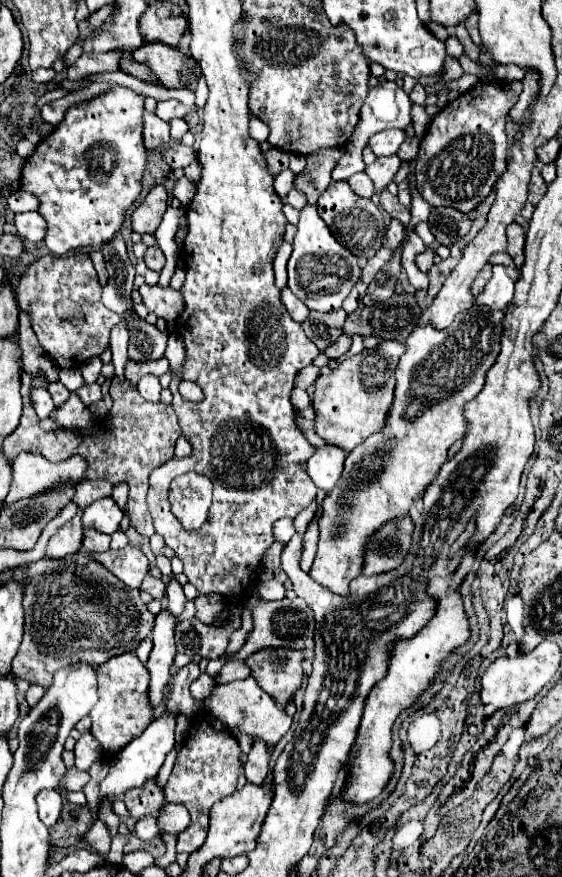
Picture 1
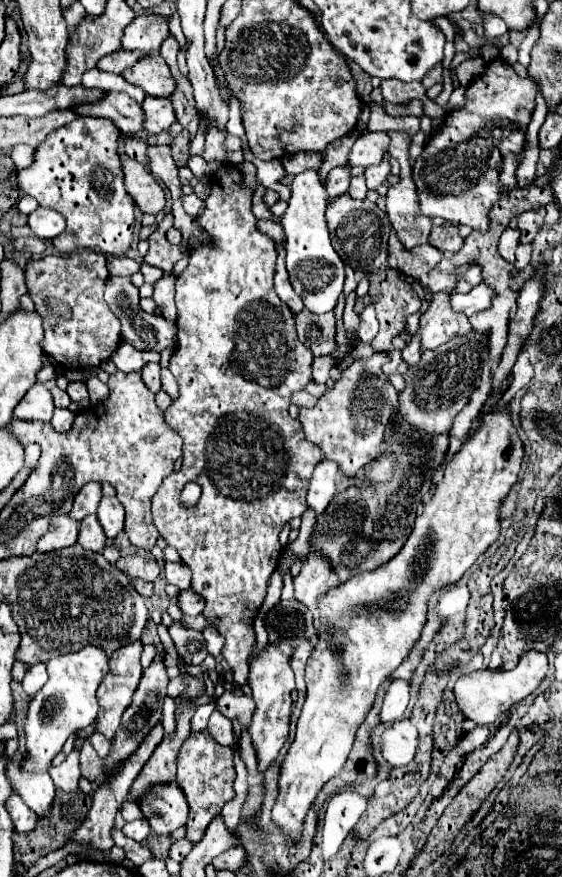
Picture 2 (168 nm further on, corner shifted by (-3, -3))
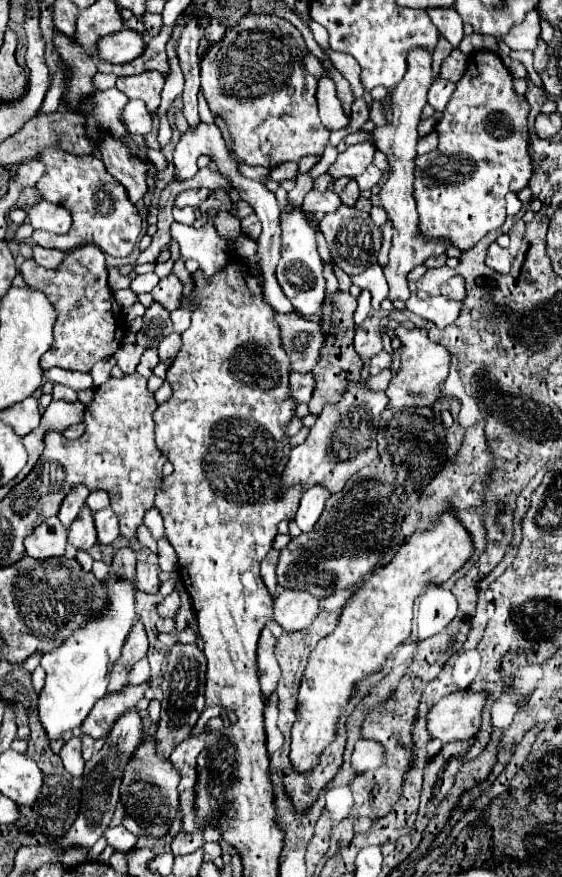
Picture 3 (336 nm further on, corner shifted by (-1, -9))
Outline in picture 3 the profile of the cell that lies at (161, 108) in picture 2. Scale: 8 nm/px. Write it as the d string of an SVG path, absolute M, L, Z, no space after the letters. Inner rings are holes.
M132 99L122 109L122 123L130 135L146 135L152 129L152 117L144 109L144 103Z

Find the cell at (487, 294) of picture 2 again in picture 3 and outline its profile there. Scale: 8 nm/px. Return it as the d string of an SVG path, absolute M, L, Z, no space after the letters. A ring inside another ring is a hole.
M412 293L410 299L406 301L406 309L410 313L416 313L418 317L434 323L438 329L444 329L446 325L456 321L456 317L460 315L462 301L448 301L442 295L440 297L428 297L426 301L422 301Z

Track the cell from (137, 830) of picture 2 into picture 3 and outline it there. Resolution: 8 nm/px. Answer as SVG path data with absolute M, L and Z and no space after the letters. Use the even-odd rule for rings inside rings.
M118 825L118 827L108 827L106 831L104 831L104 839L106 839L106 843L110 845L110 847L114 847L114 849L118 849L118 851L128 851L128 849L132 849L132 847L136 847L136 841L138 841L138 837L134 837L130 831L126 831L122 825Z

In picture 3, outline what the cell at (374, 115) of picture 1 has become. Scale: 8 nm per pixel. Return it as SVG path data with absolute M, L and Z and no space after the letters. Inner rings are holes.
M326 189L324 193L310 191L304 197L304 203L302 205L304 205L306 211L318 213L318 215L326 215L326 213L334 213L342 205L342 201L340 201L340 197L332 189Z

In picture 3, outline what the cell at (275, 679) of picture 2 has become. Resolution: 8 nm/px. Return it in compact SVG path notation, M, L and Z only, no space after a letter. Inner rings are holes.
M264 627L256 649L256 667L260 671L260 687L264 697L268 697L276 689L276 683L280 679L280 667L274 657L274 643L276 643L276 637L268 627Z

